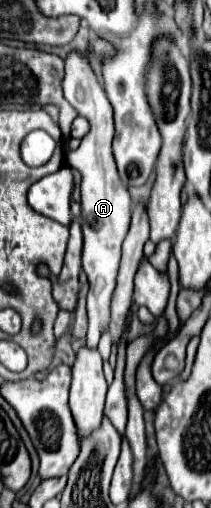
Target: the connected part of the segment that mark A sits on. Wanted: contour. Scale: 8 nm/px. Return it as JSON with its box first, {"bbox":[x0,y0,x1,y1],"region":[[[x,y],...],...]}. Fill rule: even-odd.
{"bbox":[62,52,132,348],"region":[[[70,52],[66,58],[66,76],[62,82],[64,98],[78,110],[80,116],[88,118],[90,132],[88,138],[82,140],[76,152],[70,152],[66,162],[82,174],[82,232],[84,232],[84,252],[82,252],[82,268],[90,280],[88,292],[88,338],[86,346],[97,348],[100,340],[100,330],[108,326],[110,320],[110,296],[116,286],[116,272],[120,266],[120,250],[124,236],[130,226],[130,212],[132,200],[118,178],[114,156],[112,156],[112,136],[114,136],[114,122],[112,122],[112,106],[104,94],[102,84],[98,82],[96,74],[88,64],[86,54]]]}

